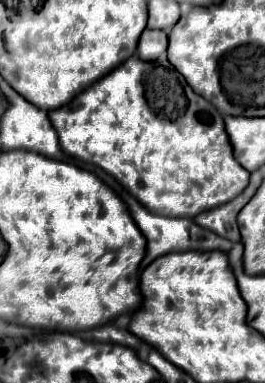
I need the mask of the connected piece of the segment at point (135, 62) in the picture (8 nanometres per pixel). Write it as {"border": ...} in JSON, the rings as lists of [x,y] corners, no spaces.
{"border":[[[165,56],[155,62],[129,58],[105,78],[79,94],[77,102],[49,110],[61,148],[85,162],[93,162],[115,176],[145,208],[157,214],[195,218],[199,212],[217,208],[239,196],[249,184],[249,172],[233,158],[223,116],[181,78]]]}

